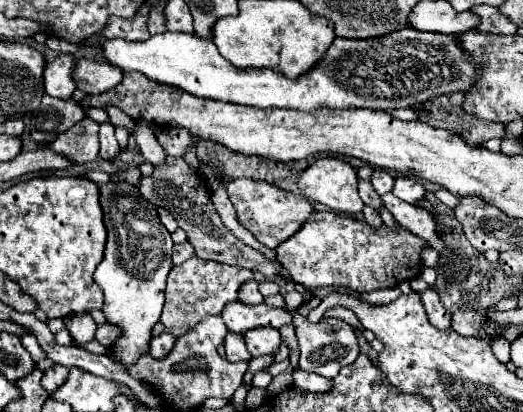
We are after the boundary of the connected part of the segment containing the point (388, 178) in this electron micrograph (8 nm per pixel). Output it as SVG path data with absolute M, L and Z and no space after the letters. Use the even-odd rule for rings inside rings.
M375 170L373 172L373 178L371 178L371 184L375 188L377 194L387 194L393 190L393 184L395 184L395 178L387 172L387 170Z

